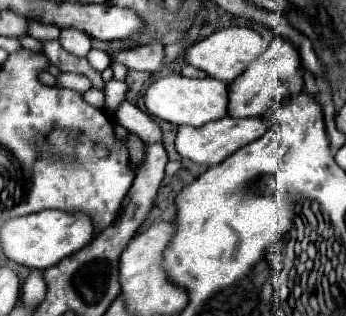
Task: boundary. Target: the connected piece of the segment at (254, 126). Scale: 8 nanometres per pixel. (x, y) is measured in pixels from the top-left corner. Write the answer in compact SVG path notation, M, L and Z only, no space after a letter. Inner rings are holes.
M223 117L219 121L211 121L203 127L189 127L183 125L177 131L175 147L181 157L187 157L195 163L203 165L219 165L223 159L227 159L231 153L241 149L243 145L259 139L267 131L267 121L261 117L249 117L249 119L235 119L235 117Z

